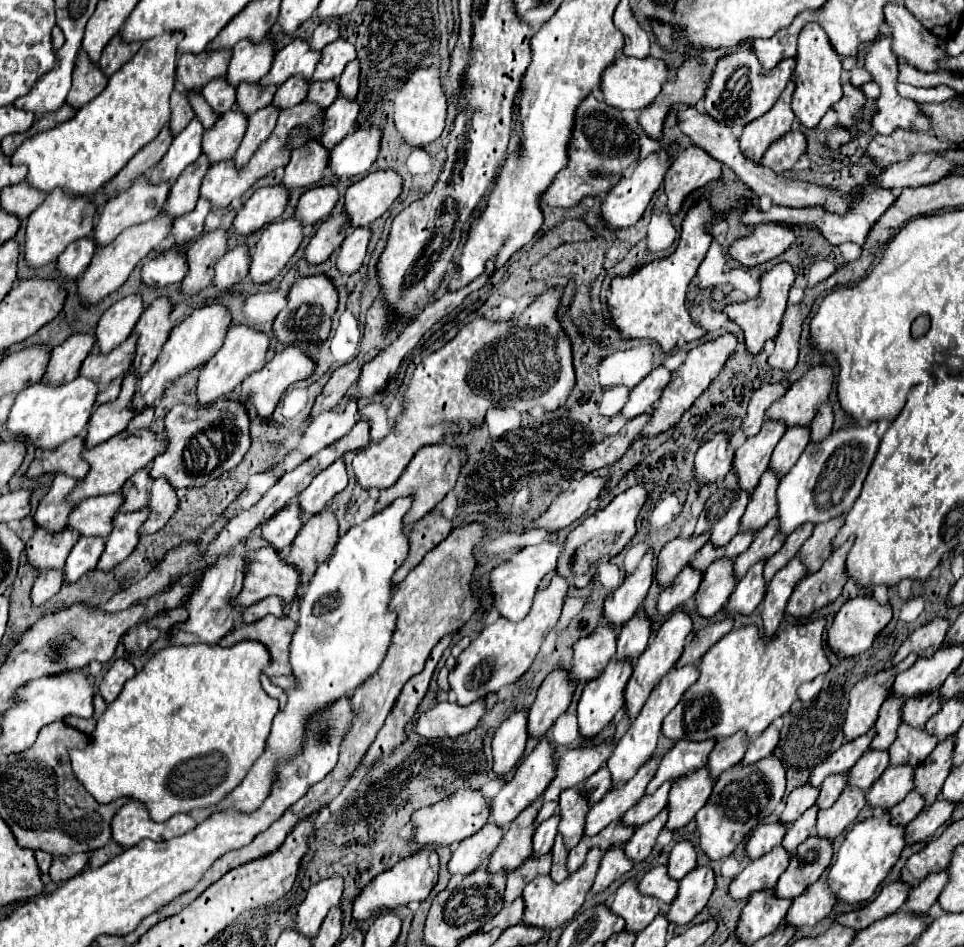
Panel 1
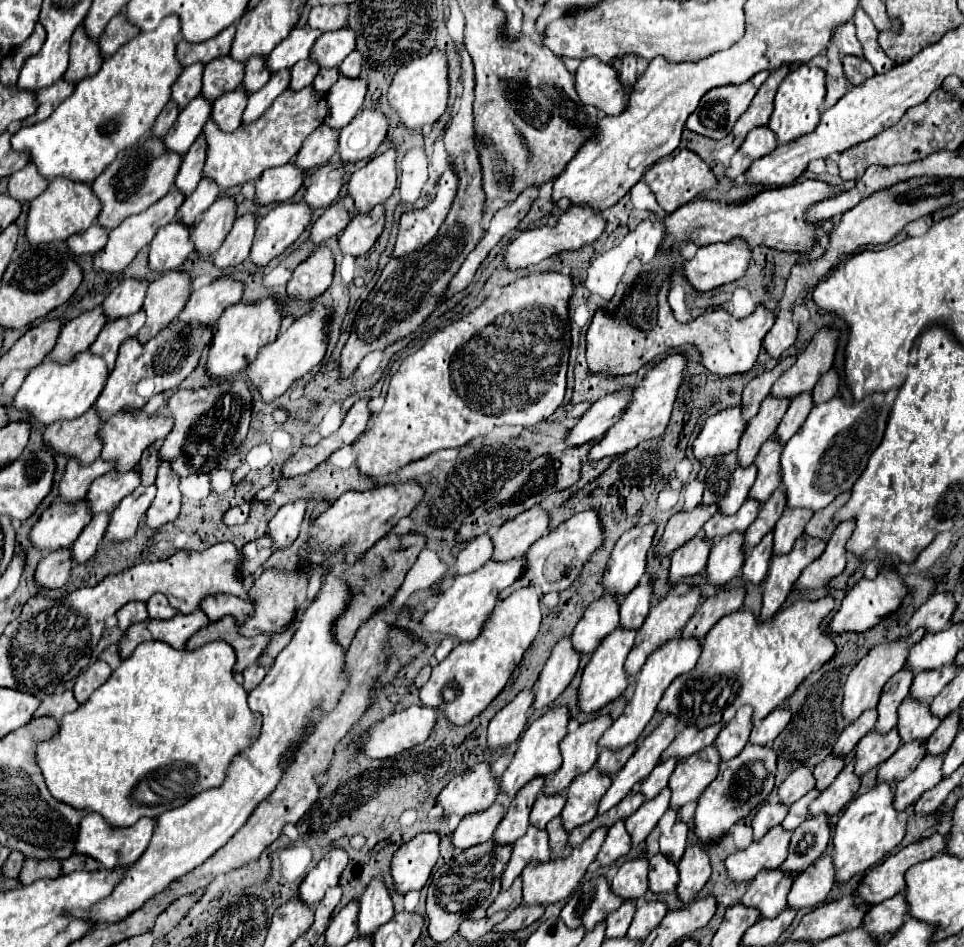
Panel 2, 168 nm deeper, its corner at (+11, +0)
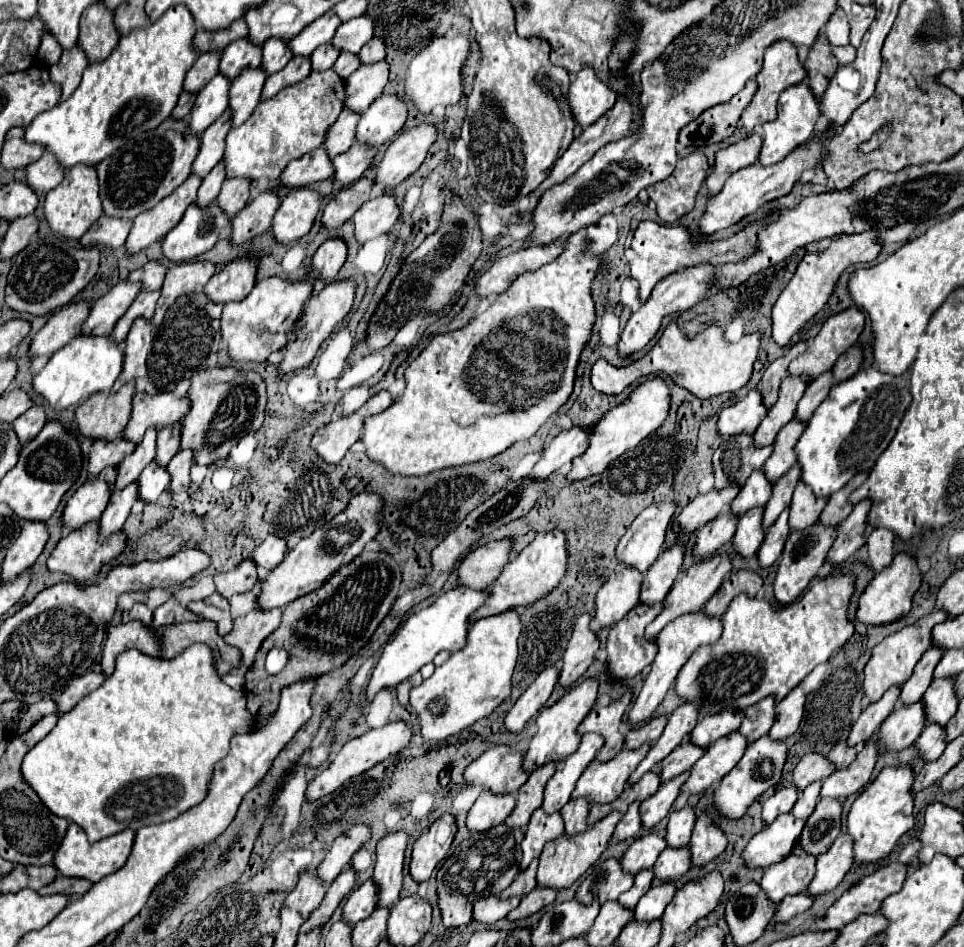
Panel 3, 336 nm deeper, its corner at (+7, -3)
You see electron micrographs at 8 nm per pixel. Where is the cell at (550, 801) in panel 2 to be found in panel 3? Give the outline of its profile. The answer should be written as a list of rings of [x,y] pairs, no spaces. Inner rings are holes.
[[[583,735],[579,749],[569,759],[565,759],[565,763],[557,765],[555,775],[545,787],[545,799],[541,805],[547,815],[561,811],[561,807],[571,801],[575,783],[585,767],[593,761],[593,755],[597,755],[597,747],[601,747],[601,735]]]

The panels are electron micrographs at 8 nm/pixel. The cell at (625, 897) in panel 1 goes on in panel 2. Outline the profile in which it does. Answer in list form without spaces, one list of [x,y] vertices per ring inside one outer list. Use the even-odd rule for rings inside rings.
[[[645,856],[627,860],[615,878],[611,880],[613,892],[619,896],[627,898],[641,898],[647,892],[647,872],[649,872],[649,862]]]

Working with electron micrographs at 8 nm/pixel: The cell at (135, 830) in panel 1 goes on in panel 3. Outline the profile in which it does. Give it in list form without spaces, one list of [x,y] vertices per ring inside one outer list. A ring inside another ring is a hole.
[[[71,823],[61,847],[57,849],[53,865],[59,869],[61,875],[83,877],[83,879],[89,879],[89,881],[97,883],[99,879],[111,875],[113,871],[119,871],[127,863],[129,853],[133,849],[133,843],[135,843],[135,831],[133,829],[125,829],[125,831],[117,833],[117,835],[111,835],[109,839],[101,839],[97,843],[89,843],[87,833],[77,823]]]

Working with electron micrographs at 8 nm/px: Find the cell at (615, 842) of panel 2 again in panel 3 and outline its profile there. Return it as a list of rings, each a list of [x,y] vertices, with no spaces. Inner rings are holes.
[[[633,803],[629,807],[629,811],[621,817],[621,821],[619,821],[619,825],[613,833],[613,839],[617,843],[621,843],[625,839],[633,839],[641,831],[641,821],[639,821],[639,811],[637,809],[639,809],[639,803]]]

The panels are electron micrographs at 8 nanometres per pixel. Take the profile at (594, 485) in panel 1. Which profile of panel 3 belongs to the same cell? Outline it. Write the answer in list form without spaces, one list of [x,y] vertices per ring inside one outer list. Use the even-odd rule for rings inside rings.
[[[493,539],[475,551],[471,551],[463,563],[459,565],[459,583],[473,587],[473,589],[485,589],[497,581],[503,567],[509,563],[509,553],[513,551],[515,539]]]

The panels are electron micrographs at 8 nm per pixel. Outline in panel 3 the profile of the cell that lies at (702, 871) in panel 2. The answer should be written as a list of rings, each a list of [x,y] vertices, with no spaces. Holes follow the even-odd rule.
[[[703,813],[697,817],[693,835],[691,835],[691,865],[703,867],[709,861],[713,861],[723,849],[727,847],[725,835],[719,831],[719,827]]]

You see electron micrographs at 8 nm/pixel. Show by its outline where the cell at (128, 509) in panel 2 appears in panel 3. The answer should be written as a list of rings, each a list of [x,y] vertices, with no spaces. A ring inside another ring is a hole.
[[[155,461],[145,467],[145,471],[139,477],[139,499],[149,505],[159,499],[159,495],[169,485],[169,473],[163,467],[157,467]]]

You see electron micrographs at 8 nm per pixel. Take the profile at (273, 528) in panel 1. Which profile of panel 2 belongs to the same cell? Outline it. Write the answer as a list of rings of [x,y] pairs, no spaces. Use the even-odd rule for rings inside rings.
[[[263,536],[261,540],[253,540],[245,544],[241,548],[241,554],[243,554],[241,570],[239,570],[241,580],[247,580],[249,576],[253,576],[255,570],[271,556],[271,552],[273,552],[273,542],[269,536]]]

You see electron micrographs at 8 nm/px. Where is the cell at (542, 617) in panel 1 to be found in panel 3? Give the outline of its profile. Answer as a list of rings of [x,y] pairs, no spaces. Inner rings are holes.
[[[515,609],[485,617],[469,629],[467,645],[455,651],[435,673],[411,691],[411,705],[421,719],[423,739],[445,739],[455,735],[491,711],[511,695],[511,675],[519,657],[519,637],[523,625]]]

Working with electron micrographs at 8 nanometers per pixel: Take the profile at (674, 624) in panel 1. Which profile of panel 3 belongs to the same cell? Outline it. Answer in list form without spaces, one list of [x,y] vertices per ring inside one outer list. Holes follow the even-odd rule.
[[[715,555],[715,557],[711,557],[711,559],[705,559],[705,561],[697,563],[697,565],[693,565],[689,571],[681,573],[681,575],[675,579],[671,591],[667,593],[667,597],[665,597],[665,601],[663,601],[661,613],[657,615],[657,619],[655,619],[653,623],[647,625],[647,629],[645,629],[645,639],[647,639],[647,641],[653,641],[653,639],[657,637],[657,633],[659,633],[667,623],[675,621],[677,617],[687,615],[687,613],[697,613],[697,611],[701,611],[703,605],[705,605],[705,603],[713,597],[713,593],[719,589],[723,577],[725,577],[729,571],[731,571],[731,561],[729,561],[729,557],[727,557],[727,555]]]

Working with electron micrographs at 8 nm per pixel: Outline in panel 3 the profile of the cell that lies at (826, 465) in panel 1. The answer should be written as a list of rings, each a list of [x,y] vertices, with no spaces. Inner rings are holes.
[[[875,367],[861,369],[849,381],[831,387],[827,399],[815,409],[795,445],[801,481],[811,487],[815,497],[831,497],[843,489],[853,475],[869,471],[891,443],[909,403],[911,393],[905,377],[885,375]]]

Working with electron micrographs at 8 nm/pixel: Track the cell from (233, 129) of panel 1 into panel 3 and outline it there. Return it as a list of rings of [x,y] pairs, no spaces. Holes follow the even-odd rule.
[[[249,69],[241,73],[229,89],[229,111],[231,111],[231,123],[233,127],[243,125],[253,109],[259,105],[259,95],[263,89],[267,75],[259,69]]]

